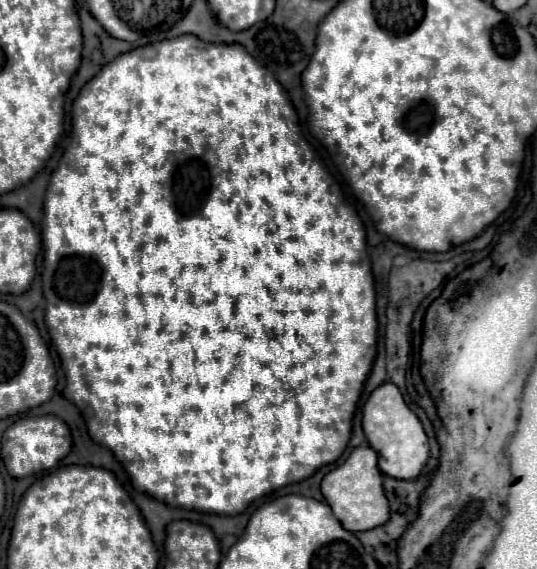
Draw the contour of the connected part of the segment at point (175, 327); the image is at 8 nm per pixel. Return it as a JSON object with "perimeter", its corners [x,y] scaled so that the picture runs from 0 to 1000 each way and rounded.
{"perimeter":[[[359,60],[330,63],[330,67],[307,69],[289,77],[251,84],[244,91],[233,91],[218,98],[210,109],[203,109],[177,137],[169,137],[147,162],[147,172],[136,183],[136,230],[128,260],[121,264],[117,278],[110,281],[106,299],[95,309],[95,320],[88,327],[84,344],[84,387],[80,387],[80,439],[84,439],[84,471],[76,482],[80,492],[80,513],[88,524],[88,552],[84,569],[91,576],[91,591],[114,626],[114,636],[121,643],[125,657],[125,678],[121,678],[121,699],[140,707],[140,714],[155,724],[166,752],[166,766],[207,787],[214,805],[229,815],[229,822],[240,830],[244,847],[251,861],[277,868],[281,875],[307,882],[315,889],[345,889],[367,900],[397,900],[397,903],[449,903],[471,879],[497,872],[534,851],[561,847],[575,837],[583,837],[598,819],[620,815],[642,791],[650,770],[654,770],[654,738],[676,685],[676,675],[687,661],[687,650],[698,633],[702,619],[702,555],[698,555],[698,506],[695,506],[695,485],[691,485],[691,457],[680,432],[680,404],[676,394],[657,366],[650,366],[639,355],[635,330],[620,316],[620,309],[605,299],[605,292],[587,278],[579,257],[561,239],[561,228],[553,221],[553,200],[542,186],[527,151],[516,144],[512,130],[505,130],[497,120],[482,116],[475,102],[445,77],[389,77],[371,70]]]}

